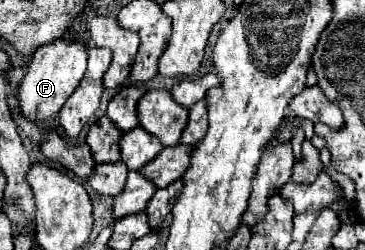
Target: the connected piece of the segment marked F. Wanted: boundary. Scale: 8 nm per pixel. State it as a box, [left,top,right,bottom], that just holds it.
[17,39,87,125]

